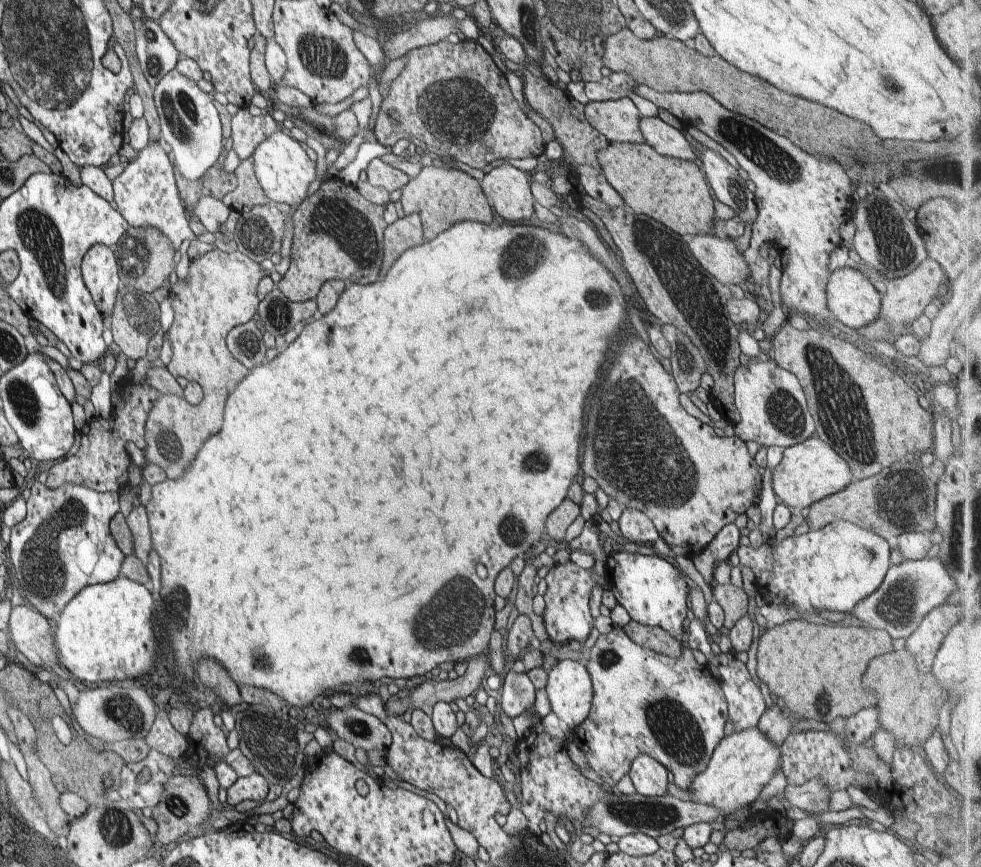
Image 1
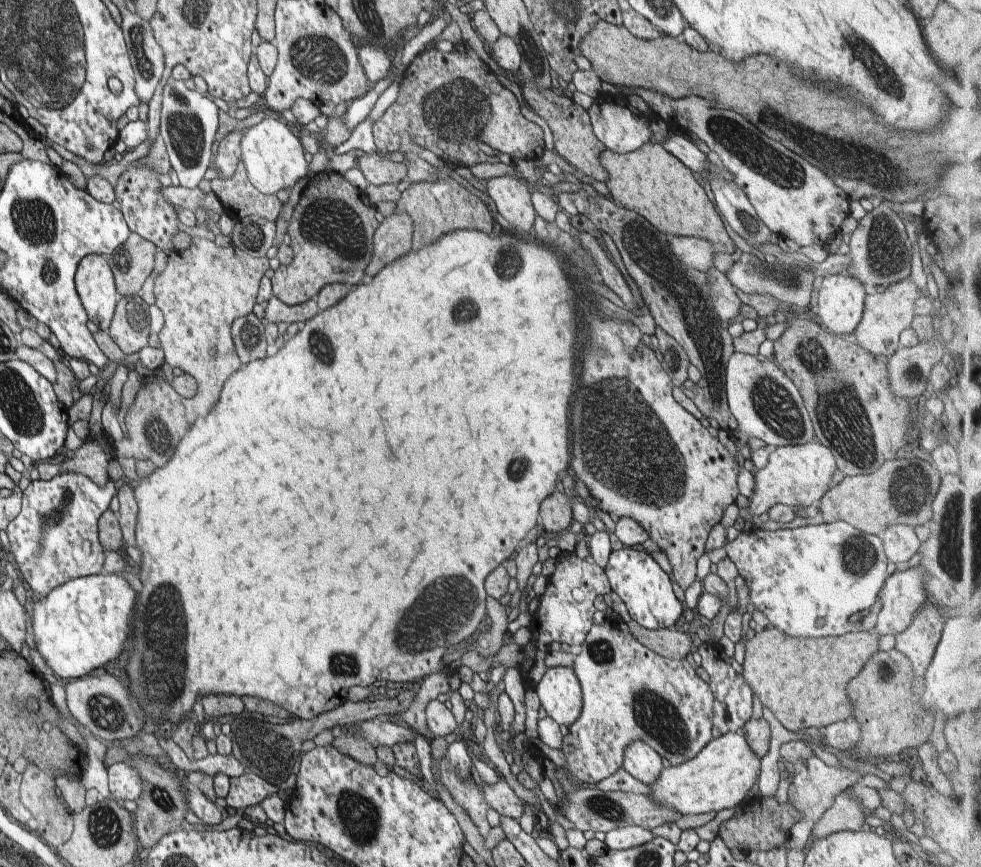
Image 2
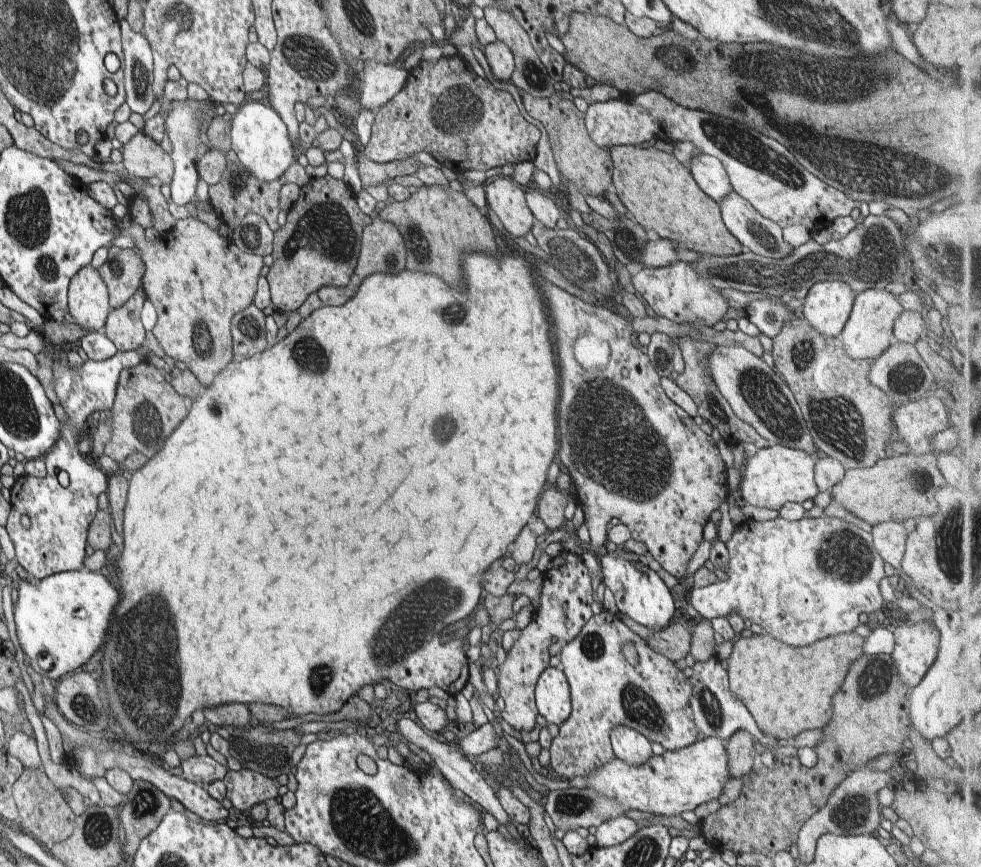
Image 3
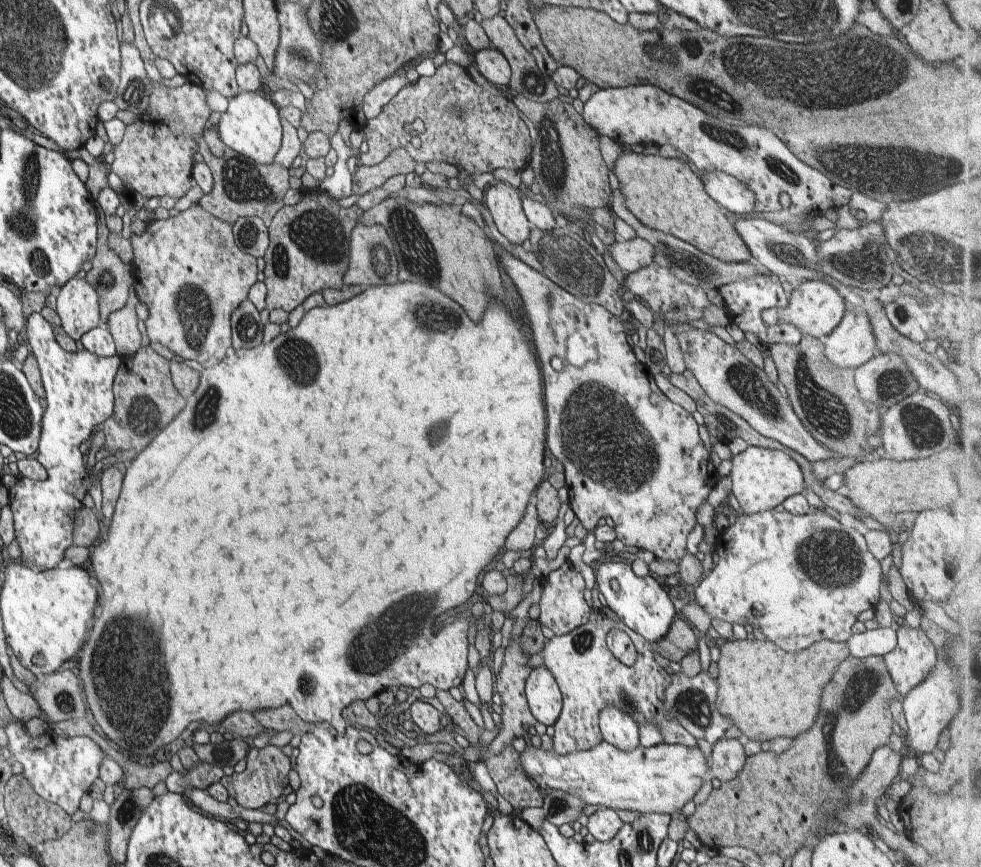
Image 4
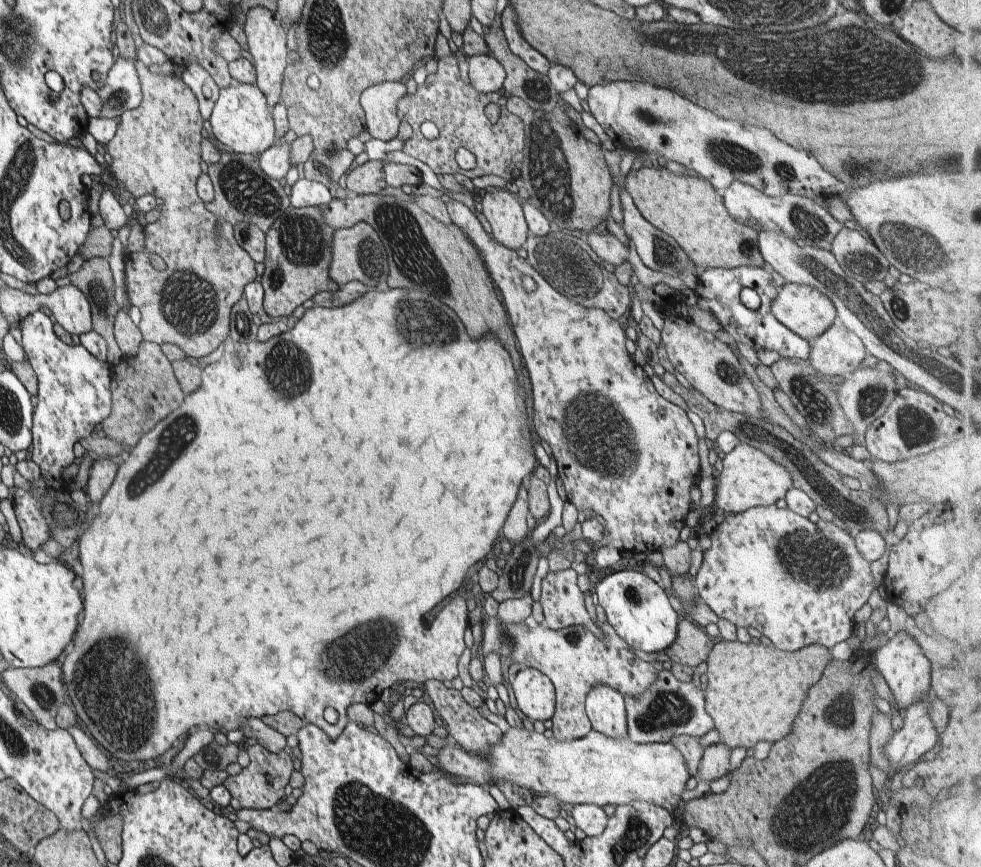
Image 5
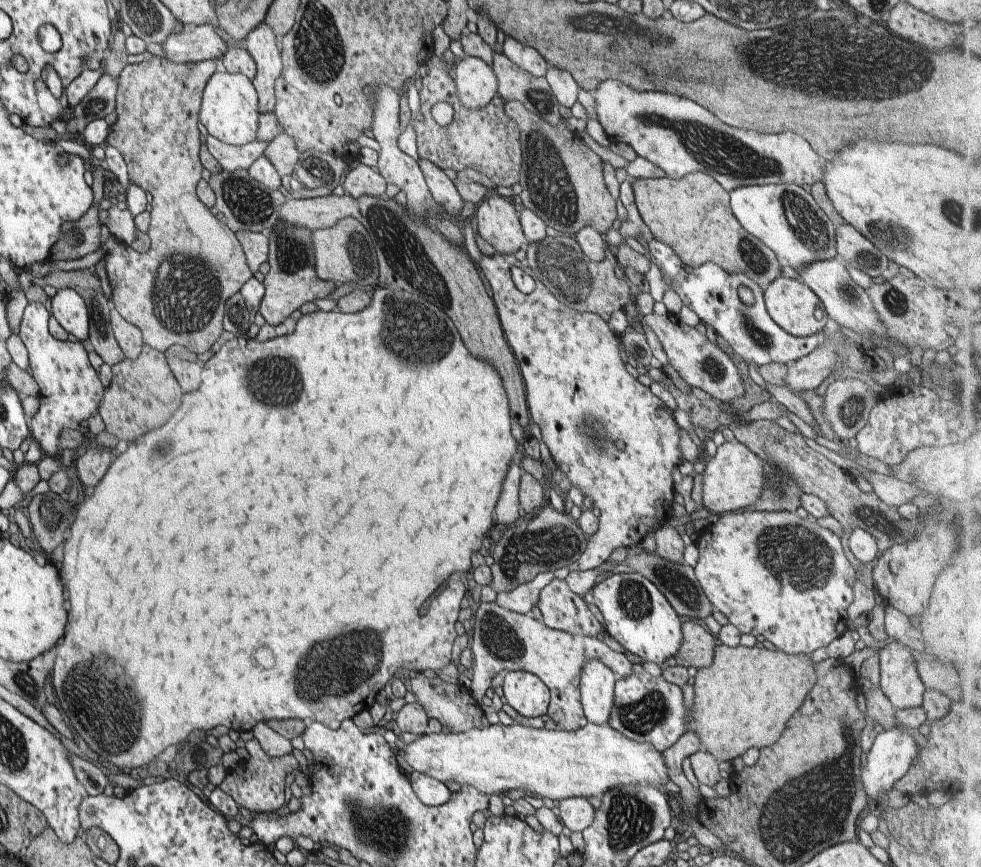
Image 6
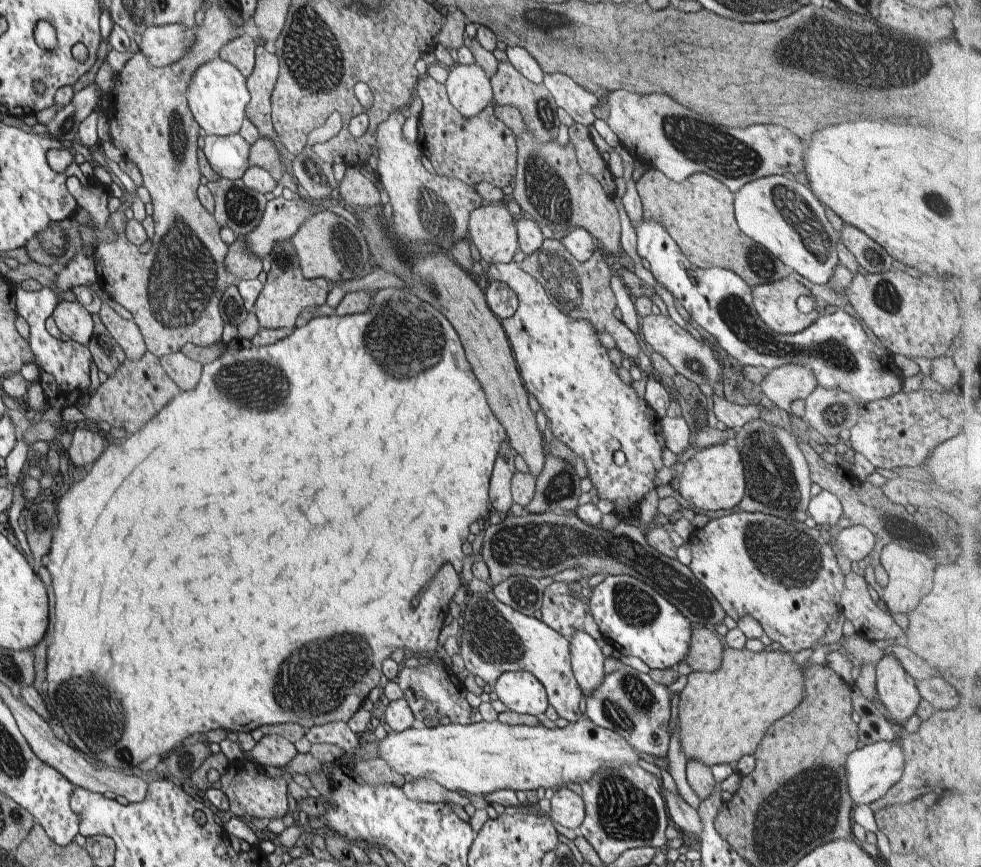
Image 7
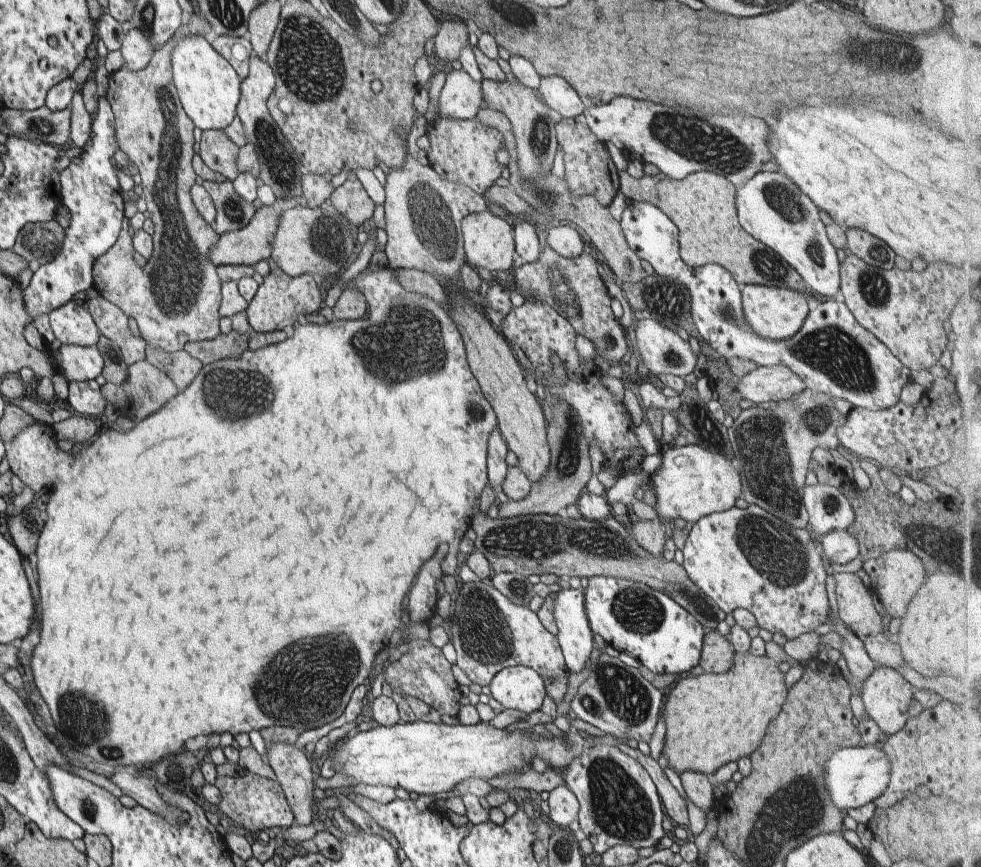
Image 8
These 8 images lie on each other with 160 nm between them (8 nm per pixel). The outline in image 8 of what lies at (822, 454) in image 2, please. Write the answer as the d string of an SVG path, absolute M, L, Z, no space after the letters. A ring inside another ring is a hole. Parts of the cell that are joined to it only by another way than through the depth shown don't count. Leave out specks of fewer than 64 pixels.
M694 444L683 447L664 446L662 456L662 466L654 472L652 482L657 500L655 509L658 519L663 522L664 526L670 521L680 525L685 522L695 523L712 513L731 509L735 506L736 500L742 497L740 475L736 471L734 462L726 458L724 454L711 452L709 449Z

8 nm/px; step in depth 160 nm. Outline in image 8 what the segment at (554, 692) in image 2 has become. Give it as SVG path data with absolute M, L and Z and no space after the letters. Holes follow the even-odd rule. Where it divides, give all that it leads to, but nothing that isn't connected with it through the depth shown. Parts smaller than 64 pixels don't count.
M524 665L500 670L489 684L491 695L504 708L513 708L523 713L532 713L543 705L547 695L542 677Z

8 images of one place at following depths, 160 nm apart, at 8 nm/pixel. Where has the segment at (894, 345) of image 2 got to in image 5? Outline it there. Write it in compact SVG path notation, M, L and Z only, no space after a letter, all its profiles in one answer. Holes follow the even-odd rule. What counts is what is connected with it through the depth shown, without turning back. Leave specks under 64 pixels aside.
M839 321L813 340L809 352L812 368L822 376L852 374L866 357L860 338Z

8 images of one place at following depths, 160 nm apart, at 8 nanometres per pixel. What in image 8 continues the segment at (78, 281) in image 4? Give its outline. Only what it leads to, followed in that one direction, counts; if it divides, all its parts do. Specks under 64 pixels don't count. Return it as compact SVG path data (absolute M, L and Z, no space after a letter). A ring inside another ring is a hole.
M81 297L54 309L48 316L55 338L62 344L91 347L98 342L101 334L98 324L92 319Z

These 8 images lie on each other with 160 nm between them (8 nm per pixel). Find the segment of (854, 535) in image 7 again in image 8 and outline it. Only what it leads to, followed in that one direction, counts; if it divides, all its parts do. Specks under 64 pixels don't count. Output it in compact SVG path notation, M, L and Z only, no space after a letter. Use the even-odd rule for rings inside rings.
M835 530L826 533L818 541L822 557L829 563L846 564L859 554L859 540L849 530Z

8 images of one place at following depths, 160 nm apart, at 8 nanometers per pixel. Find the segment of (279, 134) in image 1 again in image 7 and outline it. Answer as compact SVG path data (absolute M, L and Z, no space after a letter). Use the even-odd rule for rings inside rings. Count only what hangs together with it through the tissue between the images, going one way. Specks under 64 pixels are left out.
M219 56L210 62L197 67L187 86L187 101L189 109L207 135L238 135L244 120L247 119L245 110L250 102L251 94L247 87L247 78L229 62Z

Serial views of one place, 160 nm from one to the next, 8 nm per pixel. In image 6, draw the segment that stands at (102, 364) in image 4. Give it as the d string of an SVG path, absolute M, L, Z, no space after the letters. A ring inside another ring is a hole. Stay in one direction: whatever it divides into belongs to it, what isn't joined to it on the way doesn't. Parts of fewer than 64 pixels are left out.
M37 302L28 303L24 309L19 337L27 348L31 375L39 386L40 406L29 420L31 422L33 440L38 442L43 457L60 459L62 448L60 432L72 428L86 432L80 422L86 422L90 416L99 412L103 396L108 386L104 386L104 378L99 378L96 370L90 365L88 352L81 341L60 341L50 335L48 318L50 309Z

